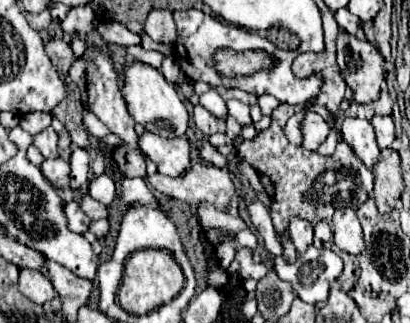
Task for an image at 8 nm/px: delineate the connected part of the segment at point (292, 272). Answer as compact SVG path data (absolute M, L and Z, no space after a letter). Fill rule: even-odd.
M310 245L294 263L276 257L274 267L282 279L292 283L302 301L322 305L328 299L330 285L340 277L344 263L332 249L316 249Z

